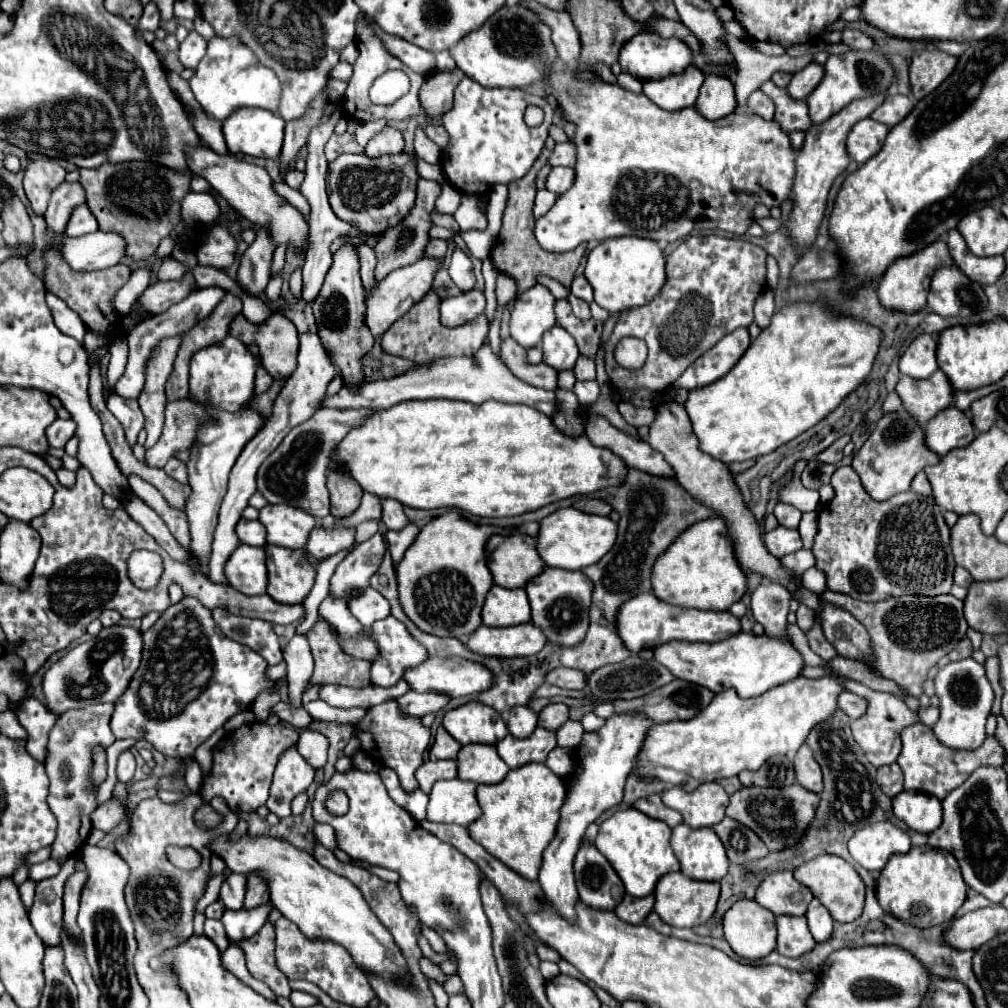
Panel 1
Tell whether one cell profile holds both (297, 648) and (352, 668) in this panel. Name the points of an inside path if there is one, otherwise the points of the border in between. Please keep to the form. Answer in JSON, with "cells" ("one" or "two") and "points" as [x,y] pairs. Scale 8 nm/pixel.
{"cells":"two","points":[[307,635],[307,640],[309,641],[310,649],[313,658],[315,659],[315,670],[312,673],[310,686]]}

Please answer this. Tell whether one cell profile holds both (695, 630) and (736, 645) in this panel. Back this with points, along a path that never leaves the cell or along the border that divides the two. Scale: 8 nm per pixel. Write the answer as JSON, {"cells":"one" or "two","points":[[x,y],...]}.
{"cells":"two","points":[[654,649],[673,640],[692,643],[711,643],[726,640],[728,637],[742,631]]}

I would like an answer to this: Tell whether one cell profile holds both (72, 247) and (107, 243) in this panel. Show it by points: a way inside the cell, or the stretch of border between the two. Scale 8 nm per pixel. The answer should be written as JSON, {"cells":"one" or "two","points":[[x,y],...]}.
{"cells":"one","points":[[89,250]]}

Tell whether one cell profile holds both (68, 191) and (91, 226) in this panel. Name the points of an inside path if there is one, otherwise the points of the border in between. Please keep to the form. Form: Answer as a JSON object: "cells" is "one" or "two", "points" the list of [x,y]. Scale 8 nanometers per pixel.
{"cells":"two","points":[[65,234],[65,230],[67,224],[69,223],[69,218],[71,218],[72,211],[77,206],[86,203]]}

